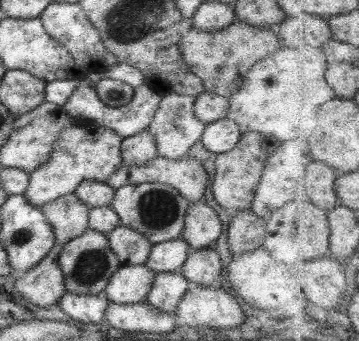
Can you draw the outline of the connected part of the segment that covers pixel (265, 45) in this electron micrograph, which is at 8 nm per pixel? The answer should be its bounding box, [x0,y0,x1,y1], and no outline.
[179,20,280,97]

